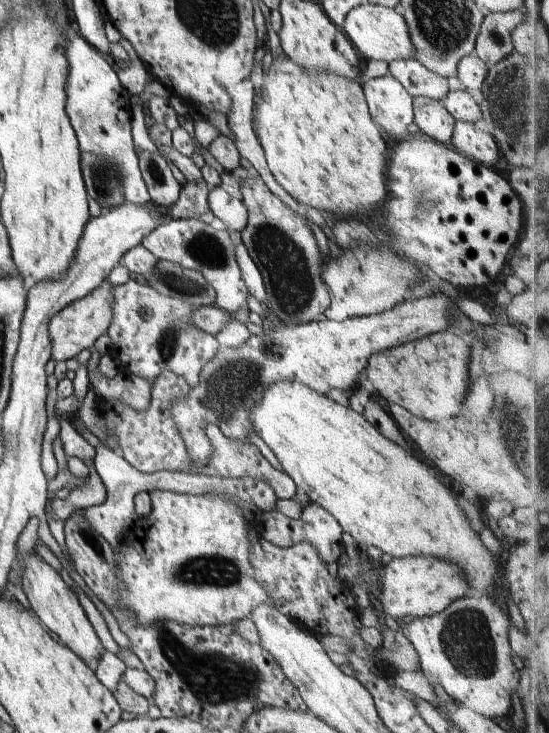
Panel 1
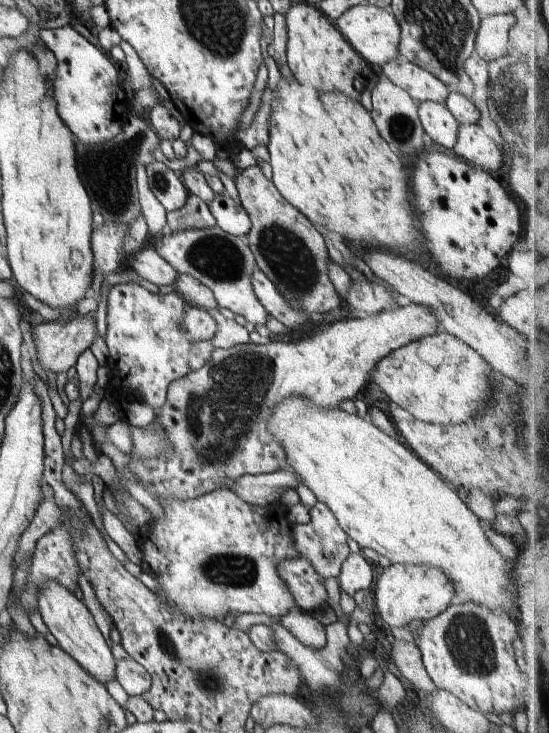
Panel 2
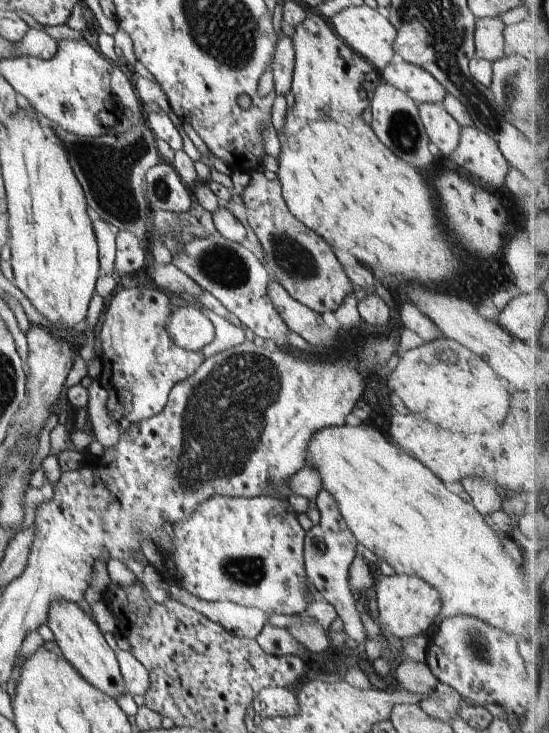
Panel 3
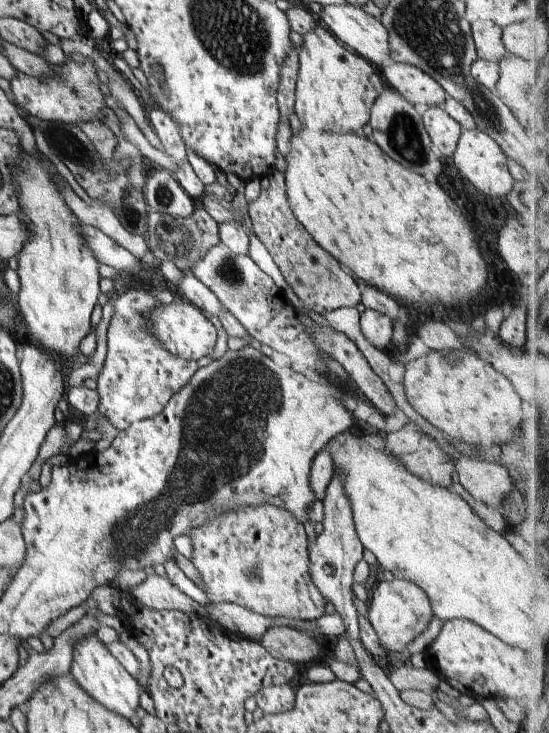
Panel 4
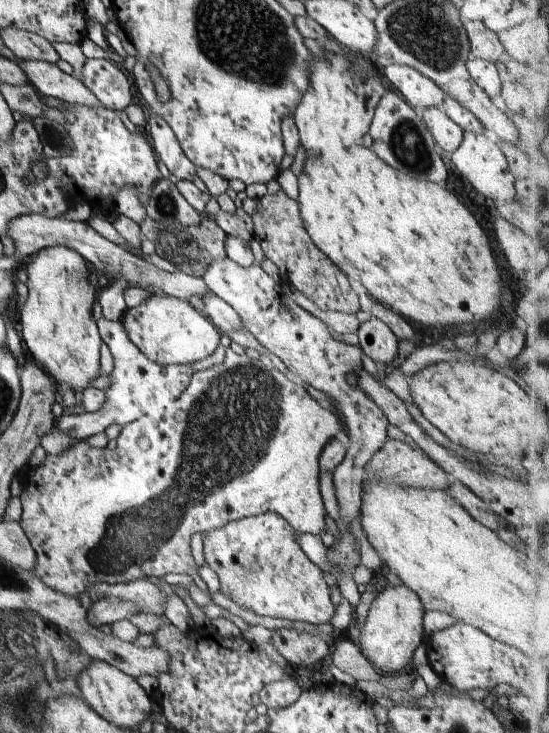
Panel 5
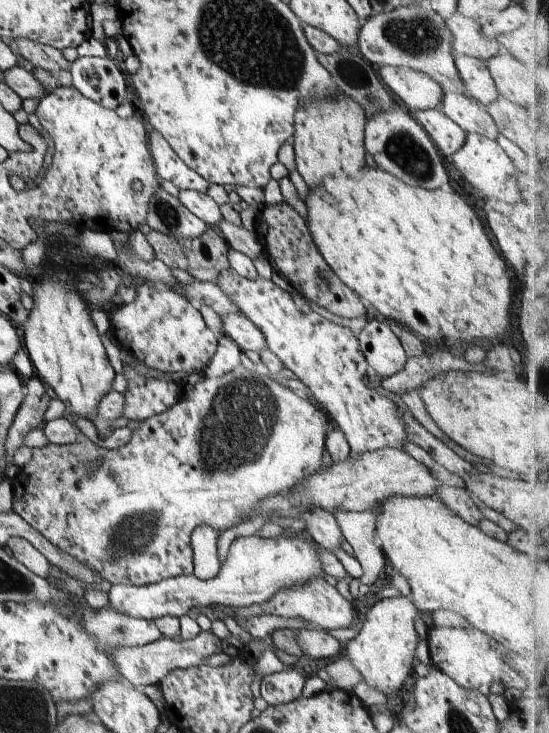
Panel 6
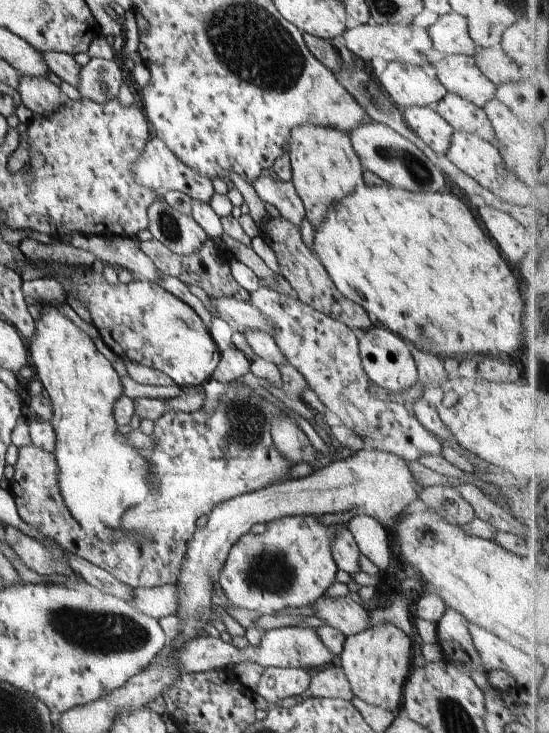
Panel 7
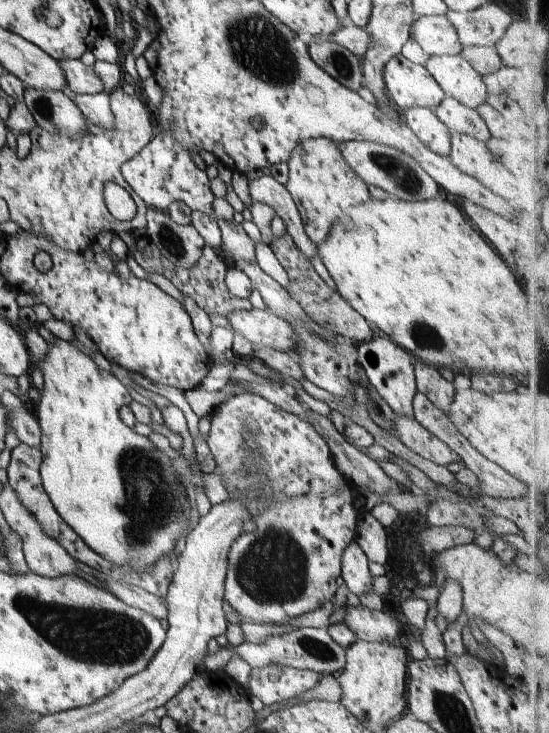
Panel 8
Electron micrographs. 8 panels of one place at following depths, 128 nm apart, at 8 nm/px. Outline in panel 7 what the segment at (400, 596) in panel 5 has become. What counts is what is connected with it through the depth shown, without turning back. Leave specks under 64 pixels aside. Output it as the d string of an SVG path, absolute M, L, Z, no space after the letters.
M390 622L379 623L345 638L337 663L344 669L352 692L364 702L391 713L402 709L402 688L409 677L413 658L412 638Z

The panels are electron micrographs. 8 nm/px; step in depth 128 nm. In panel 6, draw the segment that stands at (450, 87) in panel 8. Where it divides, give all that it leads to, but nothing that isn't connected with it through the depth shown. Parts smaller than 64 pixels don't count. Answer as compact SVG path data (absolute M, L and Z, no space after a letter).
M454 55L458 72L465 82L468 96L486 108L487 104L494 102L500 92L497 90L495 80L489 71L487 62L476 57Z

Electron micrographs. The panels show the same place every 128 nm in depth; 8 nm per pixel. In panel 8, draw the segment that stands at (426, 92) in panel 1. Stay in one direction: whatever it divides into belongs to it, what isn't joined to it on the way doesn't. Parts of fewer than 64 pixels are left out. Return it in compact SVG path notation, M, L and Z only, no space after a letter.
M402 53L386 63L383 76L387 98L400 113L412 107L434 110L446 95L425 66L410 61Z

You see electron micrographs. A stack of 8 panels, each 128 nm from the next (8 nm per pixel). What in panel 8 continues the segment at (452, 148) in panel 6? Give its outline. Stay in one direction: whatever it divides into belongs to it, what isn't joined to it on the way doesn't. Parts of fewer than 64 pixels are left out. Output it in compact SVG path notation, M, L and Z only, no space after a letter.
M412 107L401 112L401 117L422 144L436 154L449 156L451 132L433 109Z

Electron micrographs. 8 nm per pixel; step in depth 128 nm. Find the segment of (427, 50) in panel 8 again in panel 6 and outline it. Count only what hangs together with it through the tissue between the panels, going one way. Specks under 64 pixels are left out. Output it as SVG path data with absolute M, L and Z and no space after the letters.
M456 12L445 22L454 35L454 55L462 54L487 61L503 51L500 40L483 34L476 20Z

